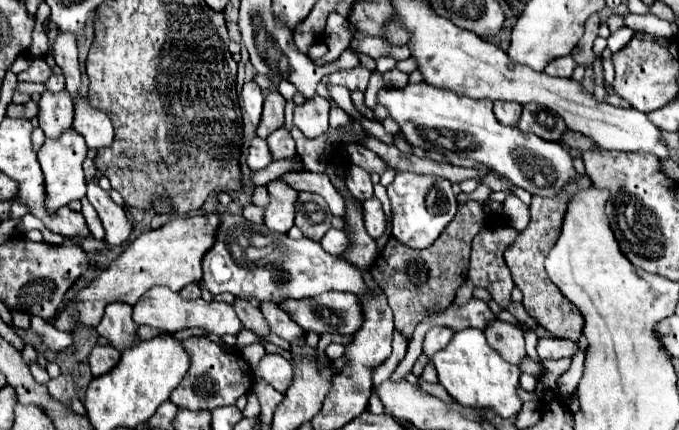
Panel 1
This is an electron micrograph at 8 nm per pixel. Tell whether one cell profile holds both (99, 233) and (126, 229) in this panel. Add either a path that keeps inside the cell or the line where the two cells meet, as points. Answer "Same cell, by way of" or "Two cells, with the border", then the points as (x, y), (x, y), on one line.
Two cells, with the border (86, 196), (92, 207), (96, 209), (100, 221), (102, 221), (106, 231), (105, 240)

